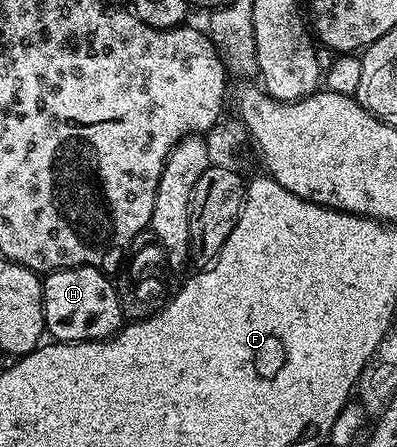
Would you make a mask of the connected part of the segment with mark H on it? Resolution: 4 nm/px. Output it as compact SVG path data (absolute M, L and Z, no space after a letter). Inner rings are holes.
M87 264L81 268L60 268L43 277L44 327L53 341L107 340L120 331L120 292L104 276L107 275L101 269Z

